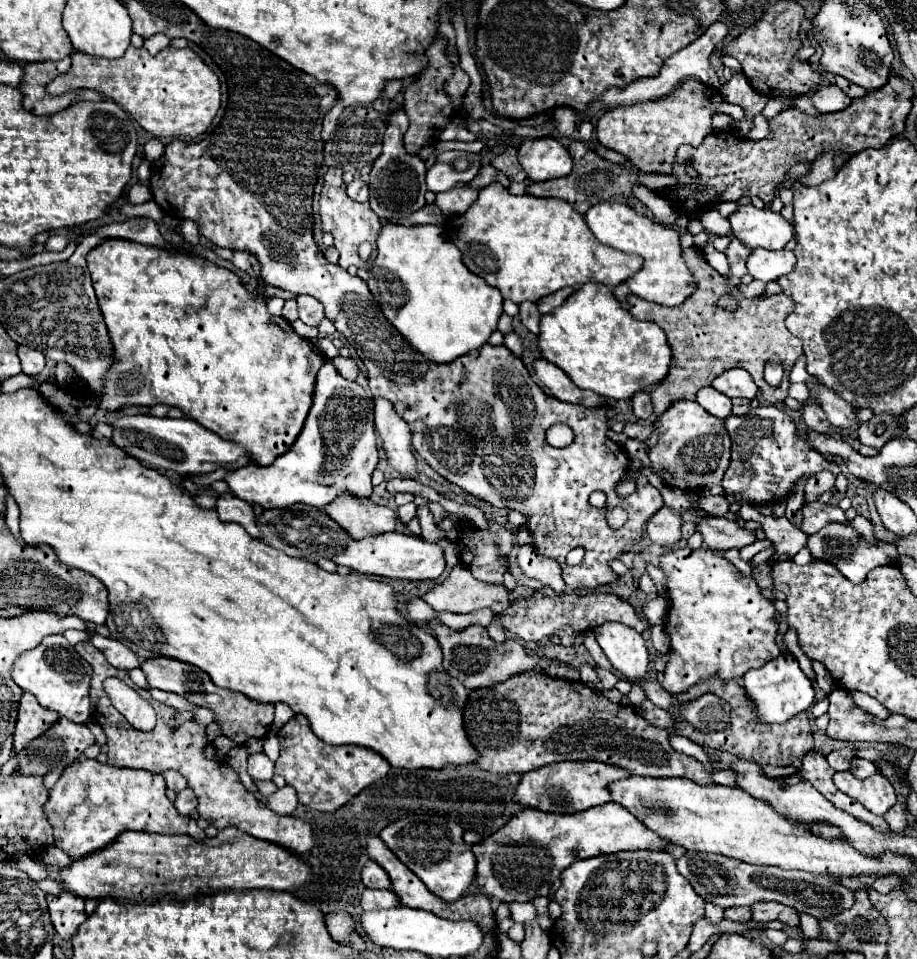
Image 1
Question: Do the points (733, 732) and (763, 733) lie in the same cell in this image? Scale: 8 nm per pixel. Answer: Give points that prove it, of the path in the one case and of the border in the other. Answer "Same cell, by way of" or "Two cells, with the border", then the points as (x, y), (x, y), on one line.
Same cell, by way of (748, 741)

